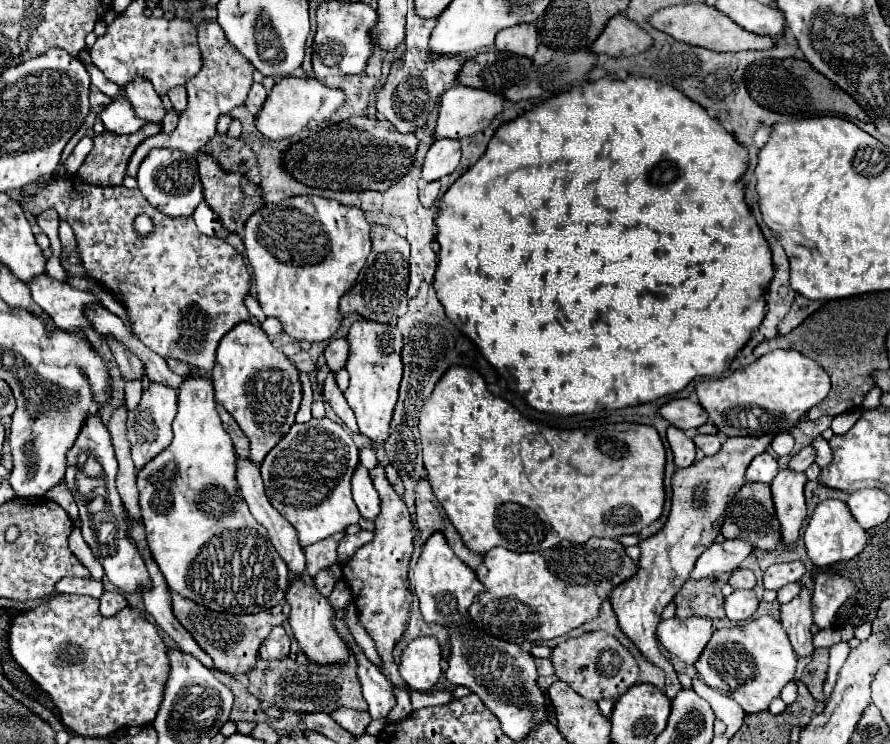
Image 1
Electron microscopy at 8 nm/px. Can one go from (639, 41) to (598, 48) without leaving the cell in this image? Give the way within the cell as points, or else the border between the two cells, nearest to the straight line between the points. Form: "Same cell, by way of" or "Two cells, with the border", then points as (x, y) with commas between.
Same cell, by way of (619, 44)

